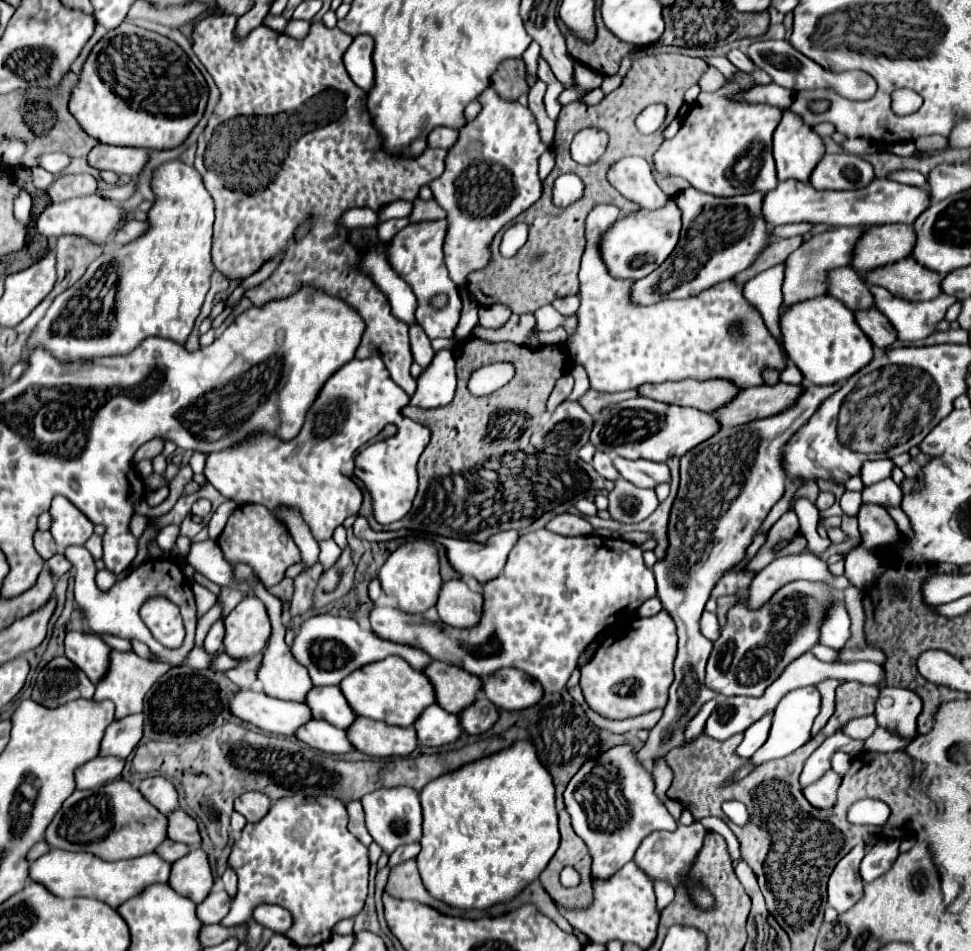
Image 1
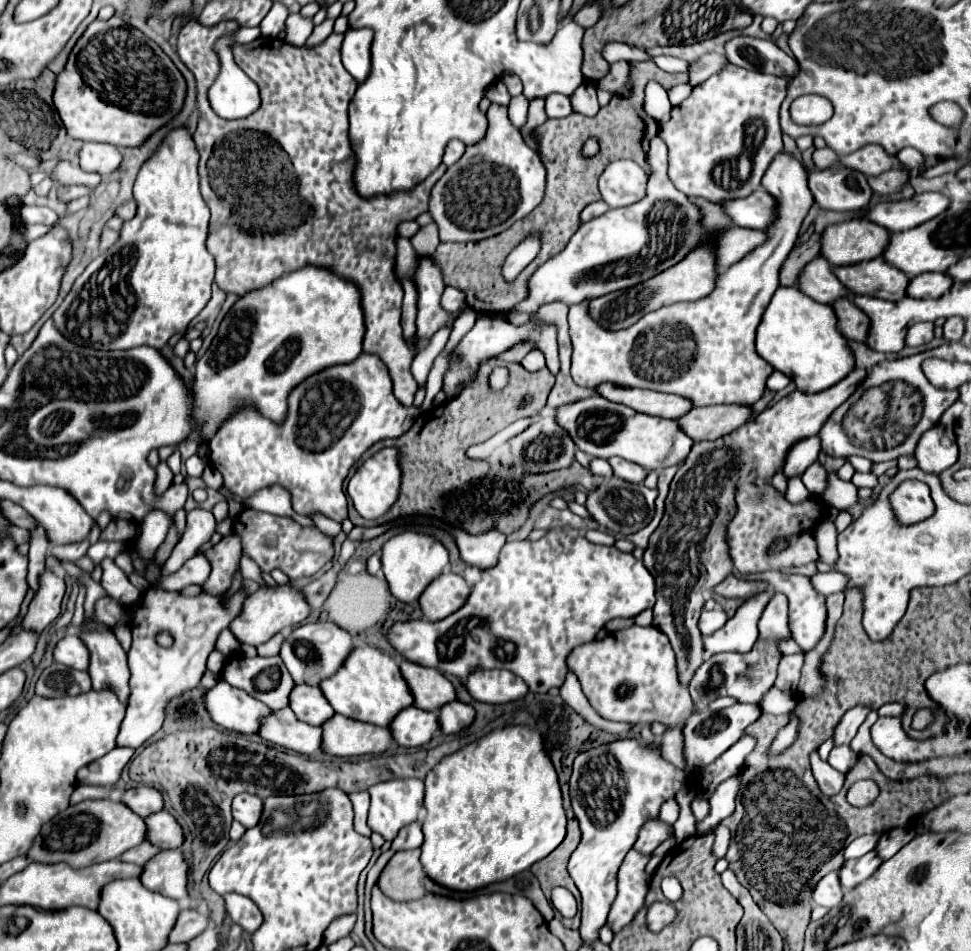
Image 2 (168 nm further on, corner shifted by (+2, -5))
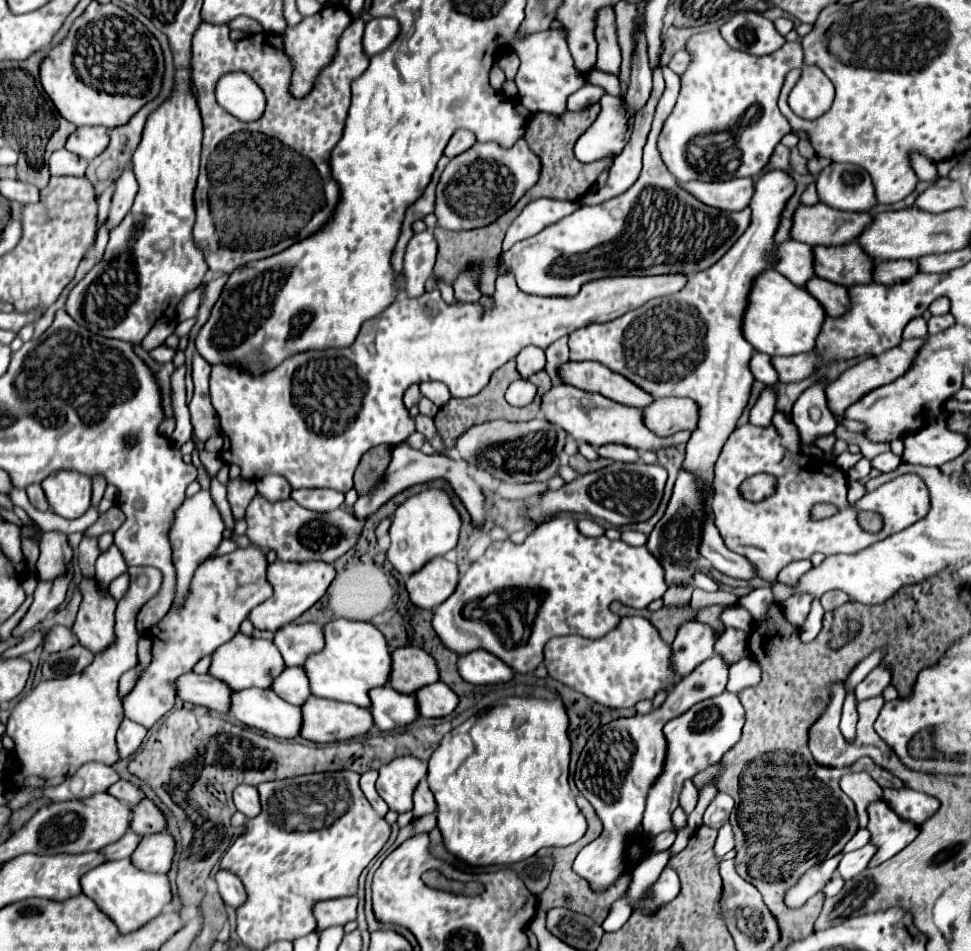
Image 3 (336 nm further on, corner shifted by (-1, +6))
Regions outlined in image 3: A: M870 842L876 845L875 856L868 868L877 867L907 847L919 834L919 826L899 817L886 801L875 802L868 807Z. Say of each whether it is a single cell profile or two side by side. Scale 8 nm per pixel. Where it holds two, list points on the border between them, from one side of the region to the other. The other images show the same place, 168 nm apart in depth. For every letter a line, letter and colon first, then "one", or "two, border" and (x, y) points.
A: one

